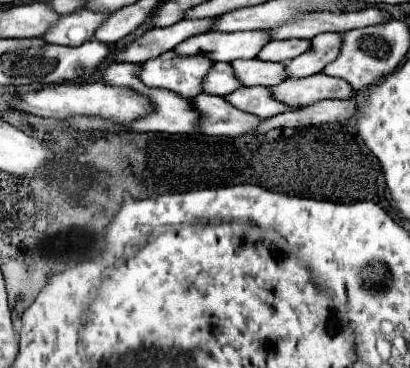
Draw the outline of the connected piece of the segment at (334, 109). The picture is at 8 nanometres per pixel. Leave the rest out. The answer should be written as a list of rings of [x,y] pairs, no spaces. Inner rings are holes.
[[[318,101],[306,107],[300,107],[296,111],[286,111],[282,115],[274,115],[266,119],[258,133],[266,133],[276,127],[312,127],[322,123],[344,123],[350,117],[356,115],[356,103],[354,101]]]

